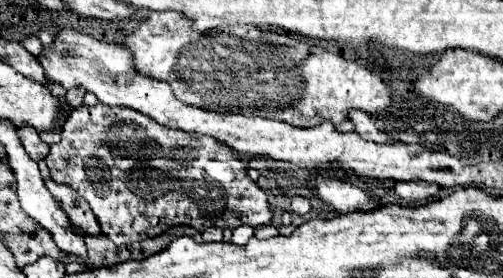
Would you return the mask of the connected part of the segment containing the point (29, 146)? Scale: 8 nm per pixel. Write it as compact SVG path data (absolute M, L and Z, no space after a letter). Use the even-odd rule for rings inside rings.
M19 127L19 139L27 151L27 155L31 155L33 161L43 161L47 155L49 155L49 145L43 143L39 139L39 133L33 129L33 127Z

